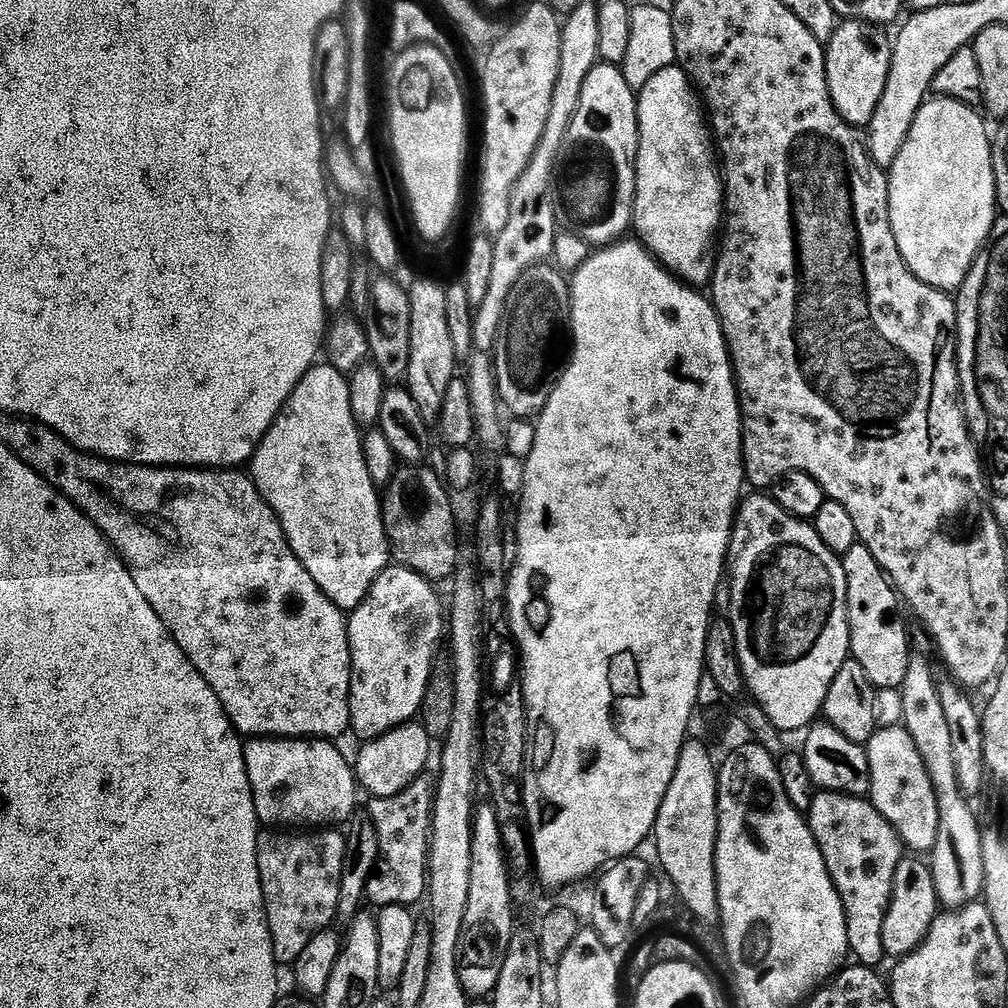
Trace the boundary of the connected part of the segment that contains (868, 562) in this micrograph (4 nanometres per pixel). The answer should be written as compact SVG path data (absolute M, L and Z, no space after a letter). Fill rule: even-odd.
M859 542L842 557L846 586L848 587L848 625L850 626L850 656L866 670L866 678L870 678L872 687L877 690L893 688L899 690L904 687L906 670L910 659L908 652L908 632L904 629L904 620L900 617L902 600L888 575L880 568L880 563L870 554L870 550Z

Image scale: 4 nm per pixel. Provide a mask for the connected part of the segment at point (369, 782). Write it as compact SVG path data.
M409 722L367 741L363 747L360 757L354 760L356 779L359 787L369 792L369 797L379 798L398 794L415 782L416 777L427 769L424 767L432 756L434 741L426 734L423 724Z

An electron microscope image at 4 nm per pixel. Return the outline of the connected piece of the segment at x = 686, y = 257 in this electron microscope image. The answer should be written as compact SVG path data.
M673 66L659 71L655 80L639 89L637 108L640 140L636 155L636 205L632 207L635 235L669 272L693 286L707 285L716 269L718 233L722 228L726 197L714 151L714 136L706 123L701 97L684 69Z

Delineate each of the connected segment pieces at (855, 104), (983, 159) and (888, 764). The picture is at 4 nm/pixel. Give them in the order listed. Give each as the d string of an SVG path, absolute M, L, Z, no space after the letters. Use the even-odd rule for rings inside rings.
M845 19L826 44L824 61L832 105L841 118L857 130L863 129L874 118L874 110L878 110L890 74L892 44L889 37L887 40L880 32L883 31L879 27L862 20Z
M925 100L910 126L908 140L887 173L888 209L894 242L898 242L898 250L911 272L935 288L959 289L998 219L992 141L990 132L984 129L985 117L980 115L977 109L967 108L957 100Z
M880 726L868 739L866 751L872 779L872 804L892 823L892 829L900 835L901 841L916 851L913 853L931 853L940 833L939 799L936 787L932 784L932 776L922 762L922 754L918 754L914 746L914 738L910 738L910 734L902 726Z

